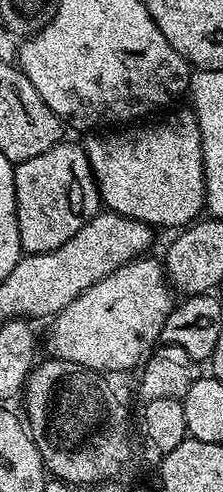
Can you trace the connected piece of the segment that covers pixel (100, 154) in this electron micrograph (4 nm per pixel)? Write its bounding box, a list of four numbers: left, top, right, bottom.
[85,109,206,229]

